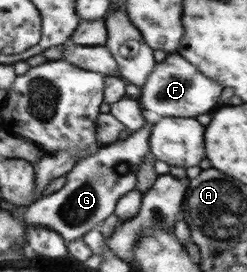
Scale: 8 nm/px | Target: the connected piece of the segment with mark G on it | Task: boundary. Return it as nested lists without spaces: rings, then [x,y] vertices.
[[[145,119],[144,127],[132,132],[131,137],[116,141],[108,148],[101,147],[98,153],[80,159],[66,175],[65,186],[51,195],[41,195],[27,207],[23,220],[28,225],[52,228],[71,243],[93,230],[97,223],[111,217],[115,214],[118,201],[135,187],[138,164],[148,154],[148,137],[152,125]]]

